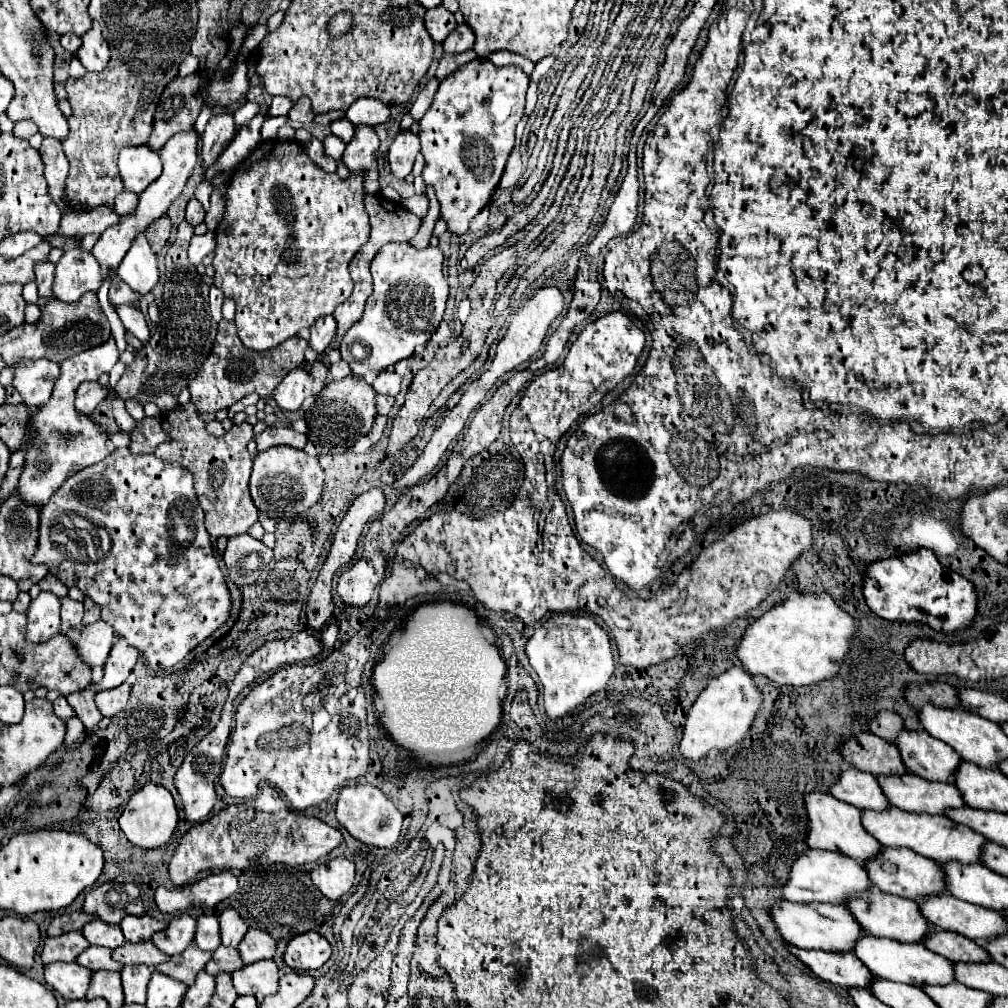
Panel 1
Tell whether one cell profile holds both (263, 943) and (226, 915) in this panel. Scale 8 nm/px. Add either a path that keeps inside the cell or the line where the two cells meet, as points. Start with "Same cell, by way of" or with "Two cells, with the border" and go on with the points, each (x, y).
Two cells, with the border (237, 948), (238, 944), (240, 944), (242, 938), (244, 938), (249, 928)

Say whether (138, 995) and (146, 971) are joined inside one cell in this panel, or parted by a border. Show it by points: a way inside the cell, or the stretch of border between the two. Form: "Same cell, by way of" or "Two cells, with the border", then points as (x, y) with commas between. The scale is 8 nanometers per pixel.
Same cell, by way of (141, 983)

